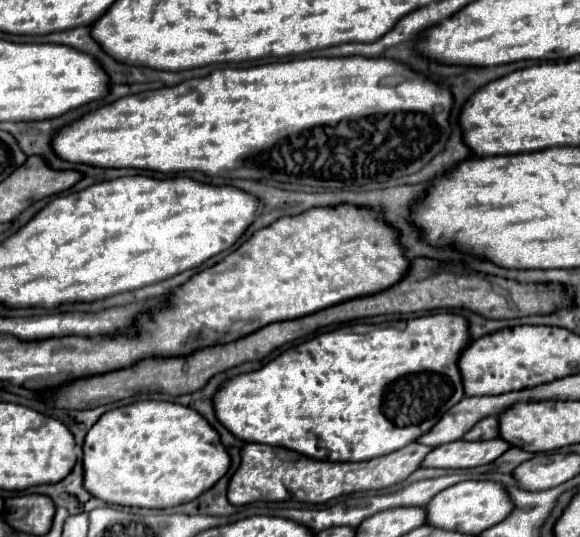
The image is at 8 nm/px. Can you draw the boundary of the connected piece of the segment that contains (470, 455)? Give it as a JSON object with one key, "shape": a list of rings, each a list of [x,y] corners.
{"shape":[[[503,439],[491,441],[451,441],[439,445],[429,451],[423,459],[421,467],[443,467],[443,469],[463,469],[463,467],[477,467],[495,461],[501,453],[509,449],[509,443]]]}

